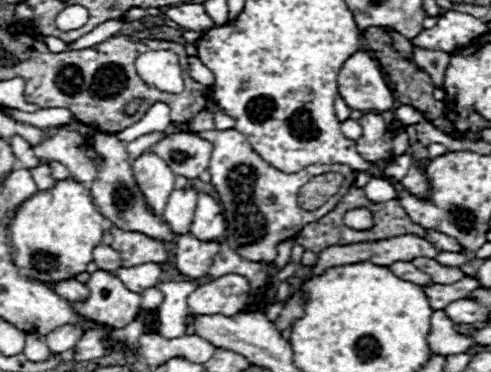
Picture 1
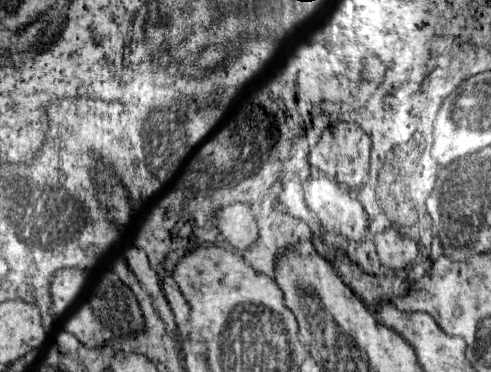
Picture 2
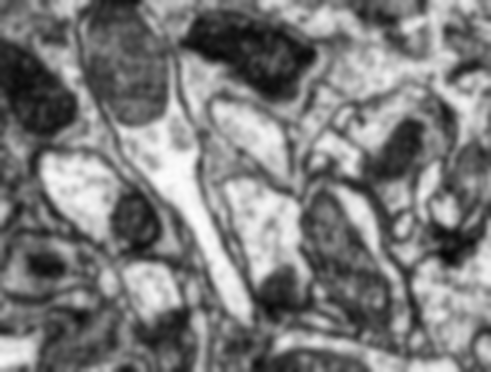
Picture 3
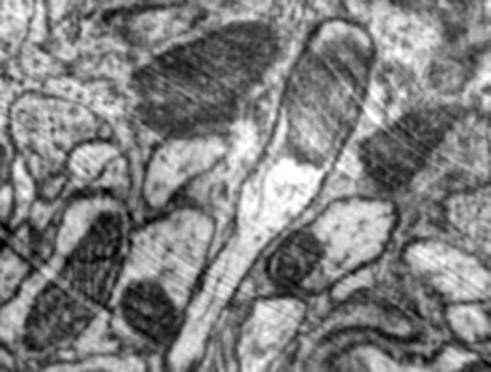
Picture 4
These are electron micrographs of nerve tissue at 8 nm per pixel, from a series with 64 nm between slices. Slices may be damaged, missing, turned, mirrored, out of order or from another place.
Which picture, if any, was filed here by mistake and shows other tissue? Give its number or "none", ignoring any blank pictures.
1

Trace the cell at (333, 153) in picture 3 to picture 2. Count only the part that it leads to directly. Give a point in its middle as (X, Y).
(337, 211)

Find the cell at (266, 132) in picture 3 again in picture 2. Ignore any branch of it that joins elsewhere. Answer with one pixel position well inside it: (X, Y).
(237, 222)

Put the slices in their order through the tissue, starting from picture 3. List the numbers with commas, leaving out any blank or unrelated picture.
3, 4, 2

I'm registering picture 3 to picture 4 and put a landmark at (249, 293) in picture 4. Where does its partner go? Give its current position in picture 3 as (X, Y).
(185, 265)

